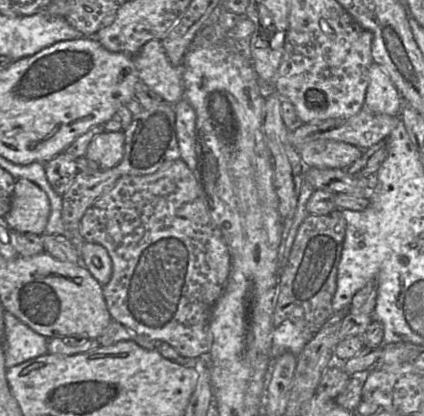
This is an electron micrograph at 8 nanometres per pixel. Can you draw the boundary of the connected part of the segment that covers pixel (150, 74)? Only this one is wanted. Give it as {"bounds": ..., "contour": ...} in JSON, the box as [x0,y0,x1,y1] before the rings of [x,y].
{"bounds":[133,40,184,104],"contour":[[[151,40],[133,57],[142,82],[170,104],[184,98],[181,68],[173,66],[162,45],[162,40]]]}

